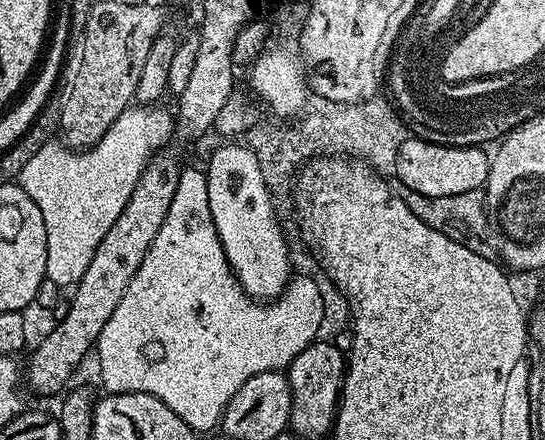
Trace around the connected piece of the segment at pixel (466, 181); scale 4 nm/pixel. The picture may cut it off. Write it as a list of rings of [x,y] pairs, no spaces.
[[[408,138],[399,146],[395,176],[419,194],[439,196],[463,194],[463,190],[484,189],[489,173],[490,153],[484,147],[457,147]]]

